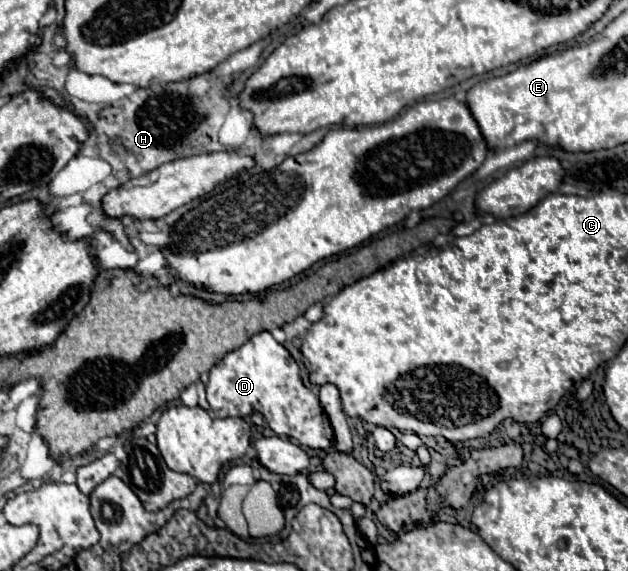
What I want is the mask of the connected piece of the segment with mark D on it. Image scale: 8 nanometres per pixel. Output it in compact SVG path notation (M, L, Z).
M259 332L237 350L231 350L209 372L207 402L217 418L261 414L277 436L293 438L301 446L329 448L333 444L333 428L325 416L319 398L303 384L299 366L289 350L269 332Z

